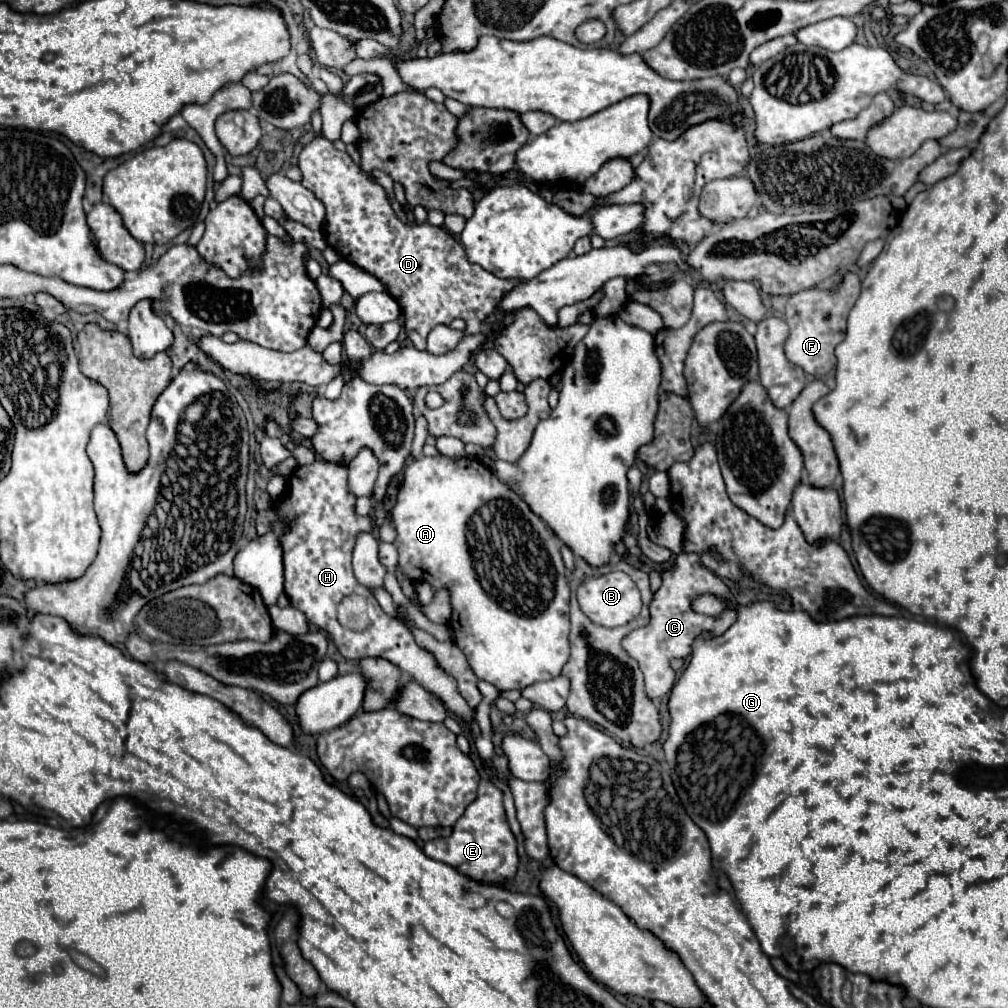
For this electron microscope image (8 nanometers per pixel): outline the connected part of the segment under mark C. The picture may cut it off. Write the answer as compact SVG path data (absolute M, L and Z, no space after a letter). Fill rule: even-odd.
M680 552L676 556L674 566L670 570L662 572L662 586L654 594L654 600L650 604L650 614L652 614L650 624L644 626L644 628L638 628L634 632L630 632L628 638L624 640L624 650L634 660L638 660L640 670L644 672L646 692L648 692L648 696L652 700L658 698L658 696L666 696L672 690L672 686L674 686L676 674L670 668L670 660L672 658L688 658L690 652L692 652L692 640L700 632L708 630L712 634L722 634L724 630L728 630L728 626L736 618L732 610L724 610L724 614L718 616L718 618L710 618L710 616L692 612L692 608L690 608L692 598L696 594L704 594L704 592L710 592L710 594L716 594L716 596L720 596L720 598L724 598L728 602L734 602L728 586L718 576L714 576L710 570L706 570L700 564L700 560L698 560L696 554Z

